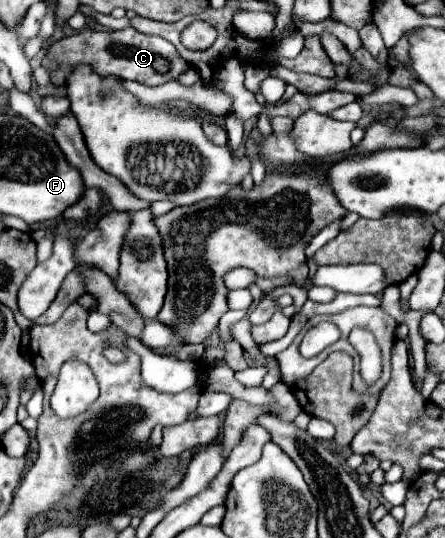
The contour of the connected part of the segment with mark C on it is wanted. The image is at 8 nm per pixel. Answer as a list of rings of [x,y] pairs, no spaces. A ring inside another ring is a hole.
[[[85,28],[73,36],[65,36],[57,40],[55,44],[51,44],[47,50],[47,56],[59,64],[59,70],[51,72],[51,82],[55,86],[65,84],[65,78],[69,76],[75,64],[89,64],[93,66],[95,72],[99,72],[99,76],[115,74],[123,80],[135,80],[147,86],[161,86],[165,82],[177,80],[179,74],[183,74],[189,68],[189,64],[179,56],[179,52],[175,50],[171,42],[157,36],[145,36],[137,32],[135,28],[125,28],[119,32],[113,32],[113,30],[97,32],[97,30]]]

